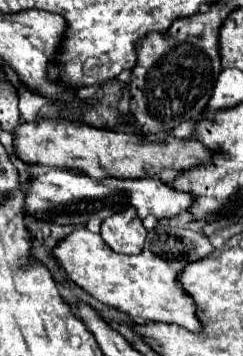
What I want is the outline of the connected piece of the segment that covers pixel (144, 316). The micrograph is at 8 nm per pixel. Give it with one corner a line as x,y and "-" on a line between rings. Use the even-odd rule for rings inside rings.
158,226
156,230
148,232
148,242
142,254
124,256
108,250
100,234
94,234
88,228
78,228
52,248
52,258
66,272
70,282
86,290
98,302
132,316
136,322
170,322
196,332
200,330
200,320
194,312
196,306
192,306
188,294
180,290
176,274
186,264
200,260
212,250
214,248
210,246
208,238
200,232

